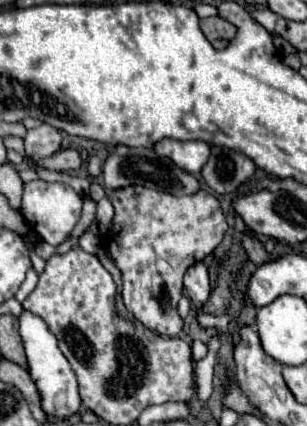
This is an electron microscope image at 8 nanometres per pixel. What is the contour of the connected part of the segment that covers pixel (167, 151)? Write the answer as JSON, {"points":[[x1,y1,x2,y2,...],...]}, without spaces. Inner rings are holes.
{"points":[[162,139,154,145,154,151,160,157,168,157,178,165,180,169,186,169,186,173,198,175,202,165,210,157,210,147,204,141,174,141,174,139]]}

